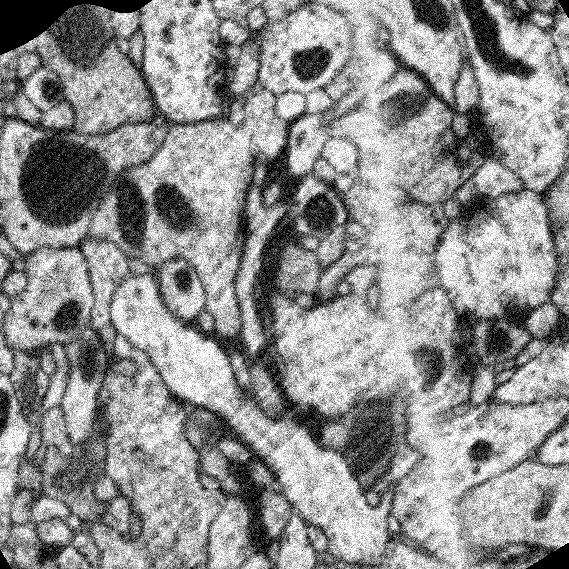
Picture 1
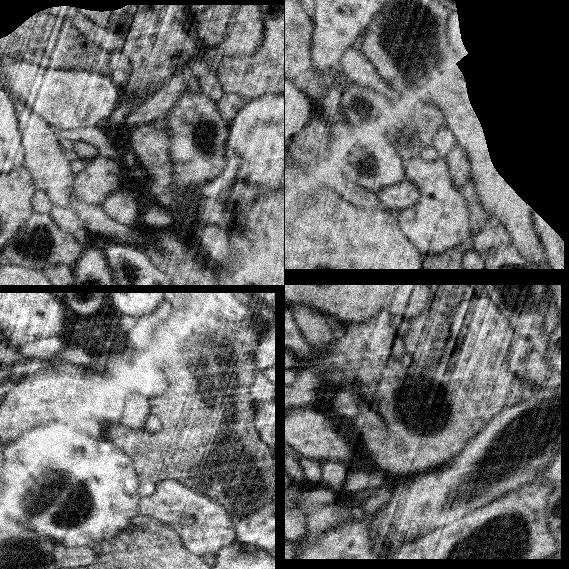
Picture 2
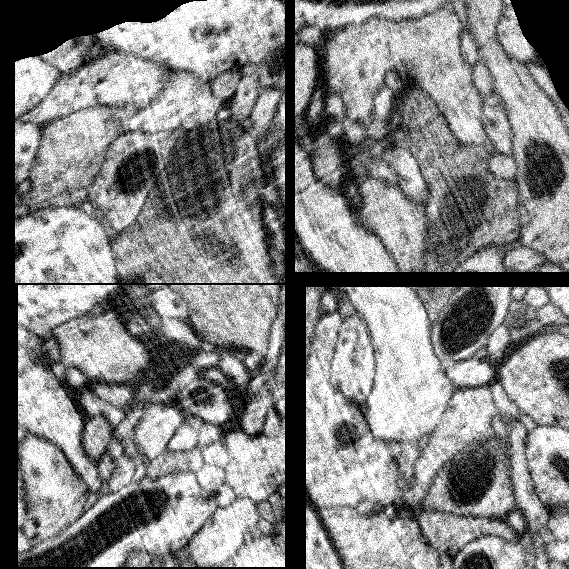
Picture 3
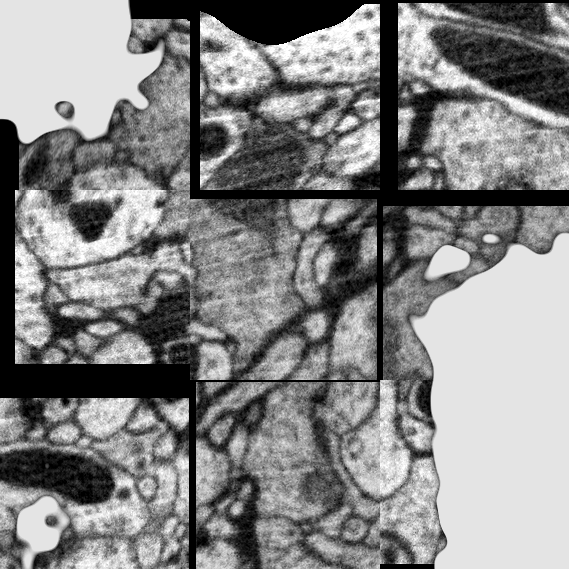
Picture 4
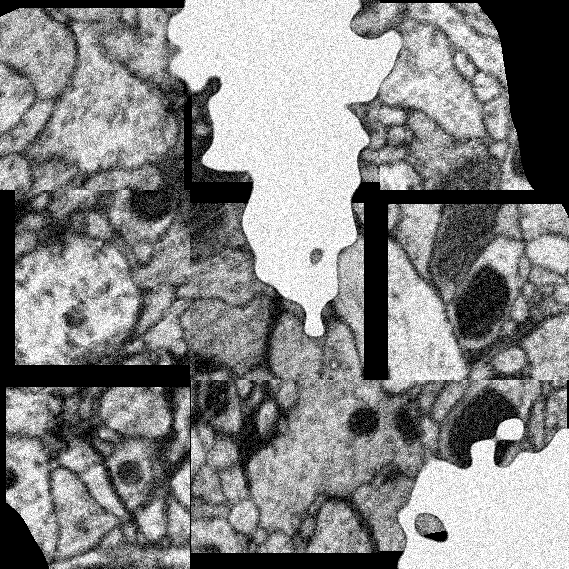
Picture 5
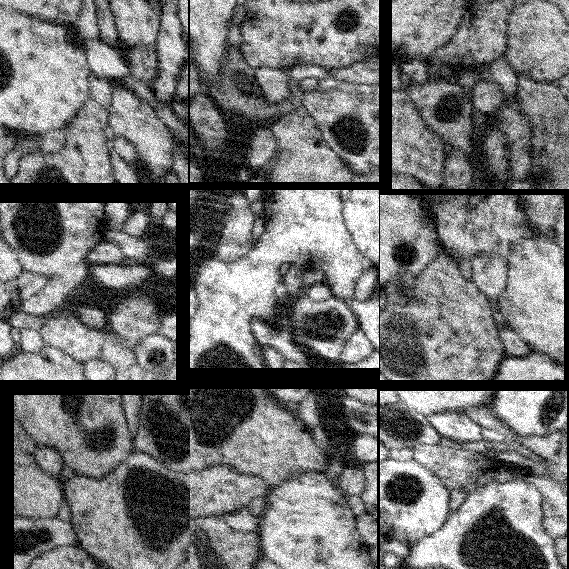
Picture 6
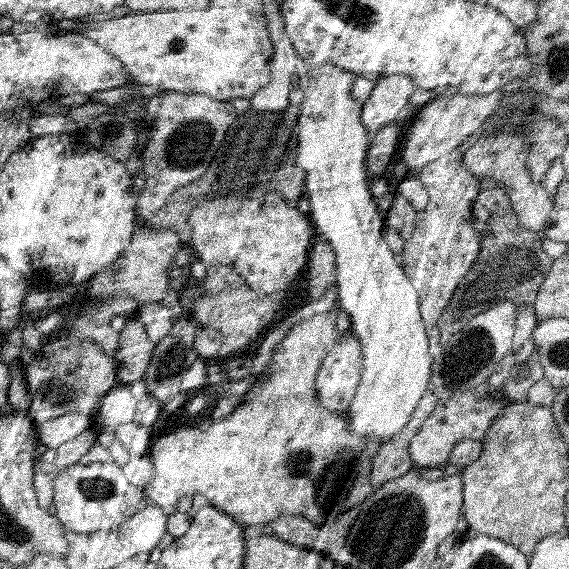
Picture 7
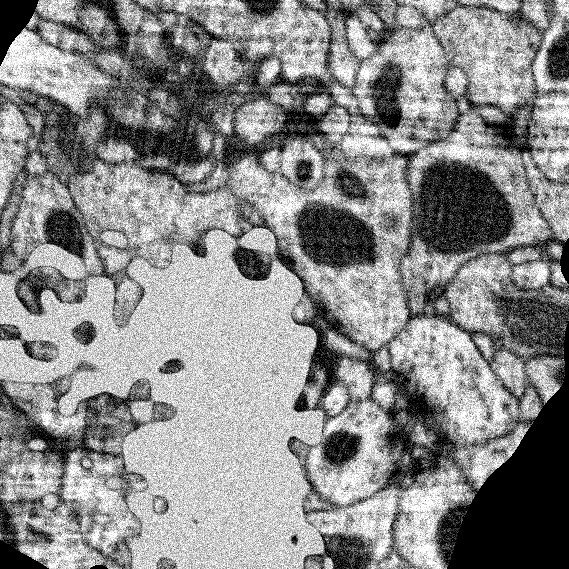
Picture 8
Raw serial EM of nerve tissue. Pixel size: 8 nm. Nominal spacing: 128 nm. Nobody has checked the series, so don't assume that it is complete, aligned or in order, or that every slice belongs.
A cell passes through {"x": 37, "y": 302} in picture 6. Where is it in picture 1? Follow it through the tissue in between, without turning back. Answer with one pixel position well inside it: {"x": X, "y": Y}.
{"x": 151, "y": 461}

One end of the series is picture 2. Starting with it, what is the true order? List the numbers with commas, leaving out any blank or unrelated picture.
2, 4, 3, 5, 7, 1, 8, 6

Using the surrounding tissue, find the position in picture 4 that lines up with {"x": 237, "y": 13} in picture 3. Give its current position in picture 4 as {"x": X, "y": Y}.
{"x": 355, "y": 23}

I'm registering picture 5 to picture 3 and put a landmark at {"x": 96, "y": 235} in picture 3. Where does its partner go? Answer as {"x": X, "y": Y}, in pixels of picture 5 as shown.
{"x": 116, "y": 264}

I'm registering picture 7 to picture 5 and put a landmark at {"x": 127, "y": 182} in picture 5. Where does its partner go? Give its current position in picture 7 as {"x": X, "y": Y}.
{"x": 199, "y": 110}

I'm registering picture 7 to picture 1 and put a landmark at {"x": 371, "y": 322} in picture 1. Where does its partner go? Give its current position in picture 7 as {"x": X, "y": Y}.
{"x": 204, "y": 244}

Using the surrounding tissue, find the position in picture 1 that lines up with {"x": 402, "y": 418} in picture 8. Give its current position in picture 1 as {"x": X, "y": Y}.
{"x": 236, "y": 56}

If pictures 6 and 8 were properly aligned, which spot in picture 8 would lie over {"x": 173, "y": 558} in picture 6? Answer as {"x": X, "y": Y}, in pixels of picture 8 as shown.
{"x": 498, "y": 241}

